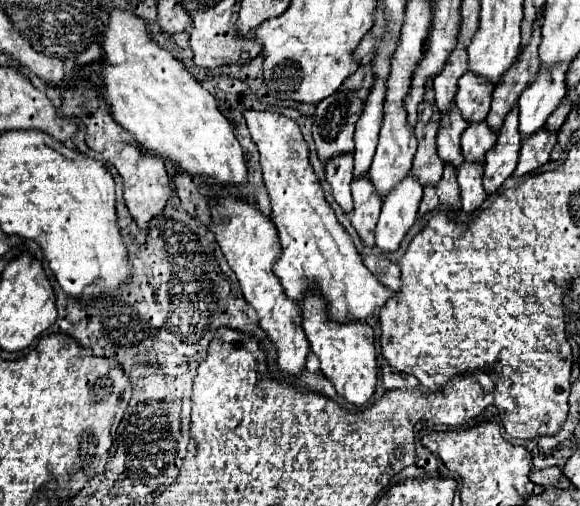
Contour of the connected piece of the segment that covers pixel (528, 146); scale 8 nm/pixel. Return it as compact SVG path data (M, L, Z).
M542 128L538 134L522 140L518 168L514 170L512 176L518 180L518 178L534 172L542 164L546 164L550 160L550 152L554 150L554 144L556 144L556 134L546 132L546 128Z

